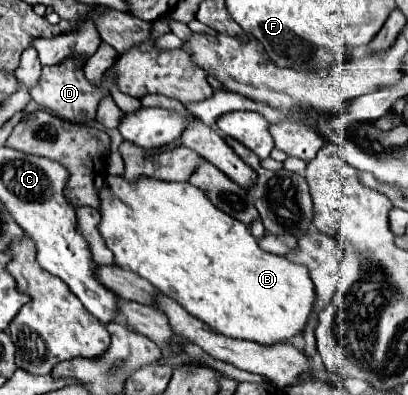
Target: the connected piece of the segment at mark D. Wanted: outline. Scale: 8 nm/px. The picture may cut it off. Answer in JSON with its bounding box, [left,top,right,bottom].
[29,62,109,122]

